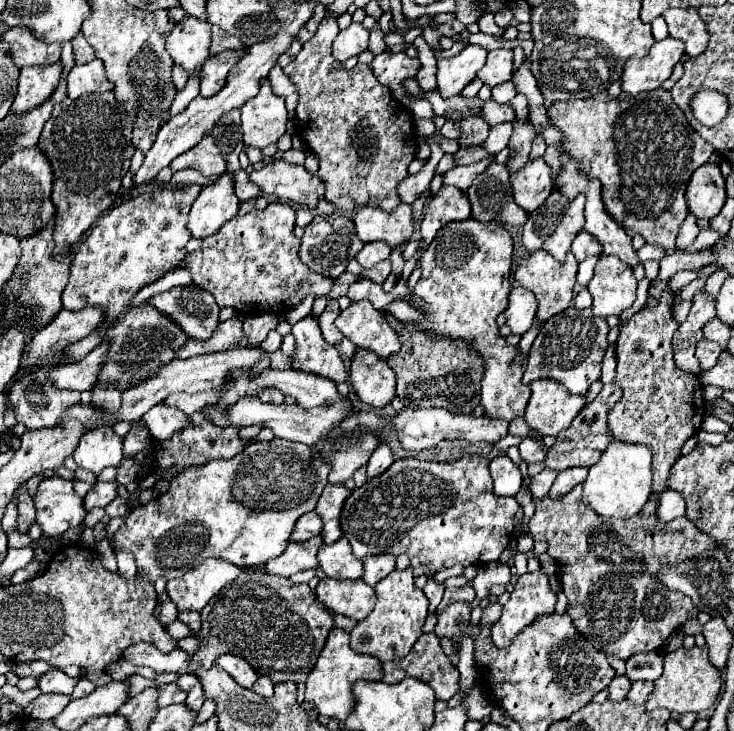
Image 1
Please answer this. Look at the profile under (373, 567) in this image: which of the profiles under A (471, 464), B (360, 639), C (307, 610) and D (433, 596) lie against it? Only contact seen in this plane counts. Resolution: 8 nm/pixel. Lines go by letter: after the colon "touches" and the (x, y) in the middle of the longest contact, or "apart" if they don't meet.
A: touches (378, 554)
B: touches (383, 577)
C: apart
D: apart

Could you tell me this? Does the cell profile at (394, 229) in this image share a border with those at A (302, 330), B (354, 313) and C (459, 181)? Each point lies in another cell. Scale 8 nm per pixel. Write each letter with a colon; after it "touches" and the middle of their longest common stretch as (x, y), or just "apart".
A: apart
B: apart
C: apart

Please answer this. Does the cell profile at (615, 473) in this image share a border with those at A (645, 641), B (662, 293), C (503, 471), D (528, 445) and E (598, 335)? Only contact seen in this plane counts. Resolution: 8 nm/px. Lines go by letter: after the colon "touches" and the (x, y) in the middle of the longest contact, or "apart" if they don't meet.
A: touches (600, 514)
B: touches (651, 457)
C: apart
D: apart
E: apart

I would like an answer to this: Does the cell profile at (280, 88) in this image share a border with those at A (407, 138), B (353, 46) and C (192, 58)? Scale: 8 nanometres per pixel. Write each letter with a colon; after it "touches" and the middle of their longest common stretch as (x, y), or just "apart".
A: touches (295, 88)
B: apart
C: apart

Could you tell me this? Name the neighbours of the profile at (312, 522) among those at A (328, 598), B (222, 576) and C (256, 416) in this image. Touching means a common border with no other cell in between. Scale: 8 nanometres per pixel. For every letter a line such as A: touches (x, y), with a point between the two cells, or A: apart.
A: apart
B: apart
C: apart

